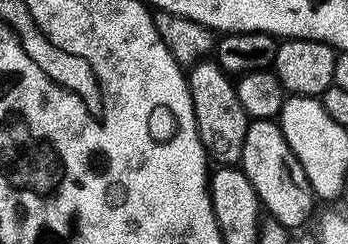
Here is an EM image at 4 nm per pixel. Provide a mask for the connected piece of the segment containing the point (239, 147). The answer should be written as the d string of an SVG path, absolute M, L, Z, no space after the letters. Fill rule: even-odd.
M203 61L193 64L188 71L192 109L196 117L196 130L211 160L218 165L238 165L244 153L244 133L248 133L248 125L252 121L247 115L244 105L240 105L238 88L235 80L227 75L223 64Z

